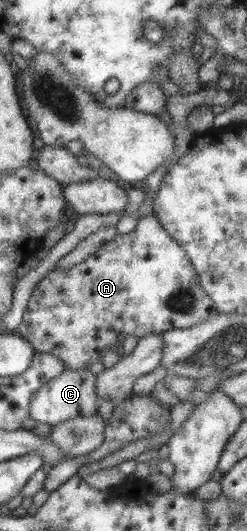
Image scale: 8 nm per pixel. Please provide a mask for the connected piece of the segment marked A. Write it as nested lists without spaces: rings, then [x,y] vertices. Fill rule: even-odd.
[[[150,214],[144,216],[144,218],[139,218],[132,232],[128,232],[123,236],[117,234],[114,239],[100,246],[96,253],[88,256],[84,261],[71,266],[66,271],[56,270],[46,274],[46,276],[34,286],[34,290],[32,290],[31,296],[25,306],[20,324],[16,328],[16,333],[22,338],[25,338],[27,340],[26,342],[29,342],[30,347],[32,347],[34,351],[56,356],[56,358],[66,366],[66,370],[76,370],[82,369],[92,363],[100,362],[106,350],[116,352],[117,348],[120,348],[120,345],[118,346],[116,341],[118,332],[124,332],[126,335],[134,335],[140,338],[151,332],[161,333],[163,330],[190,328],[191,326],[196,326],[204,322],[214,311],[213,302],[206,293],[200,289],[200,285],[198,285],[198,277],[196,277],[196,273],[192,265],[190,265],[188,257],[186,257],[186,252],[176,241],[172,241],[172,238],[168,237],[168,233],[160,227],[160,223],[158,223],[156,216]]]

